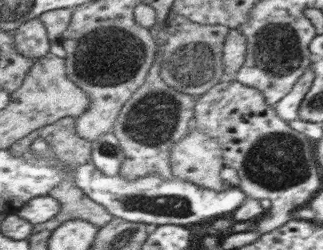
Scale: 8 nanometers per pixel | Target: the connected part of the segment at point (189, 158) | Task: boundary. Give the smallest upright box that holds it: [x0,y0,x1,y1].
[171,127,231,191]

